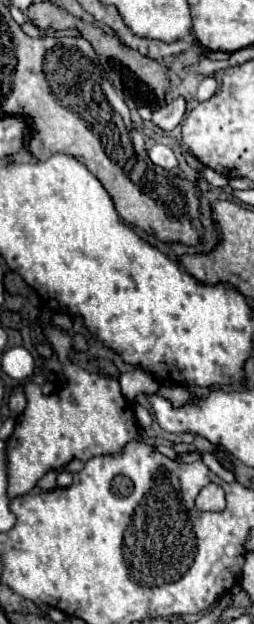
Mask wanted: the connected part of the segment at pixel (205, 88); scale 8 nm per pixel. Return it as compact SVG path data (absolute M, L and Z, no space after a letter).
M206 76L200 86L198 86L198 100L208 100L214 92L216 92L216 78L214 76Z

